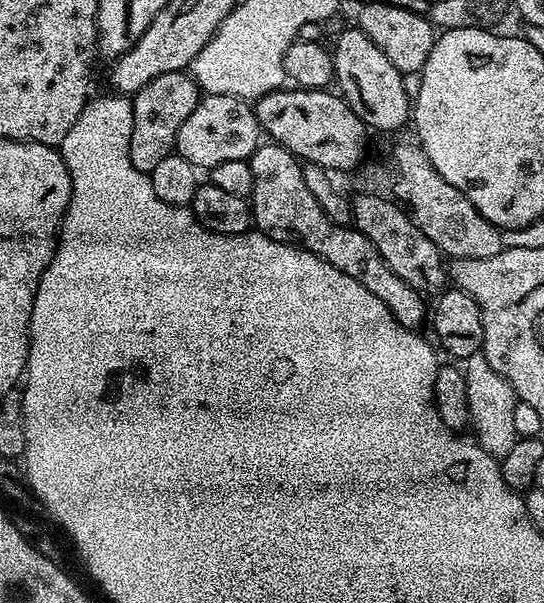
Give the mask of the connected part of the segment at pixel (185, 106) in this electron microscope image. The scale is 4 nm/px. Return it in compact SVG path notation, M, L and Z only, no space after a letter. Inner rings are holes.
M189 71L160 74L148 82L140 91L133 93L134 129L130 135L130 157L136 170L152 174L164 158L168 158L178 143L178 131L184 126L184 118L196 110L200 99L200 89Z

